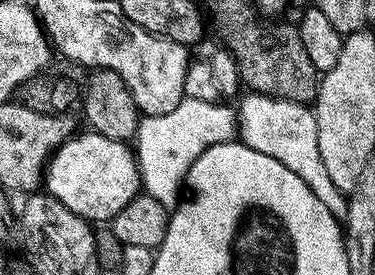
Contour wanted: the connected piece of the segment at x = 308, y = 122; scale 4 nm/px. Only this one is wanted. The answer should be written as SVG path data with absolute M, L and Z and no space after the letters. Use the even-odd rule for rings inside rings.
M249 92L242 98L241 105L236 105L235 111L240 143L251 146L251 150L259 150L259 154L267 154L267 158L275 158L275 162L283 162L287 170L295 170L333 216L345 217L347 196L327 175L323 154L319 154L317 113L310 105L266 96L264 92Z

